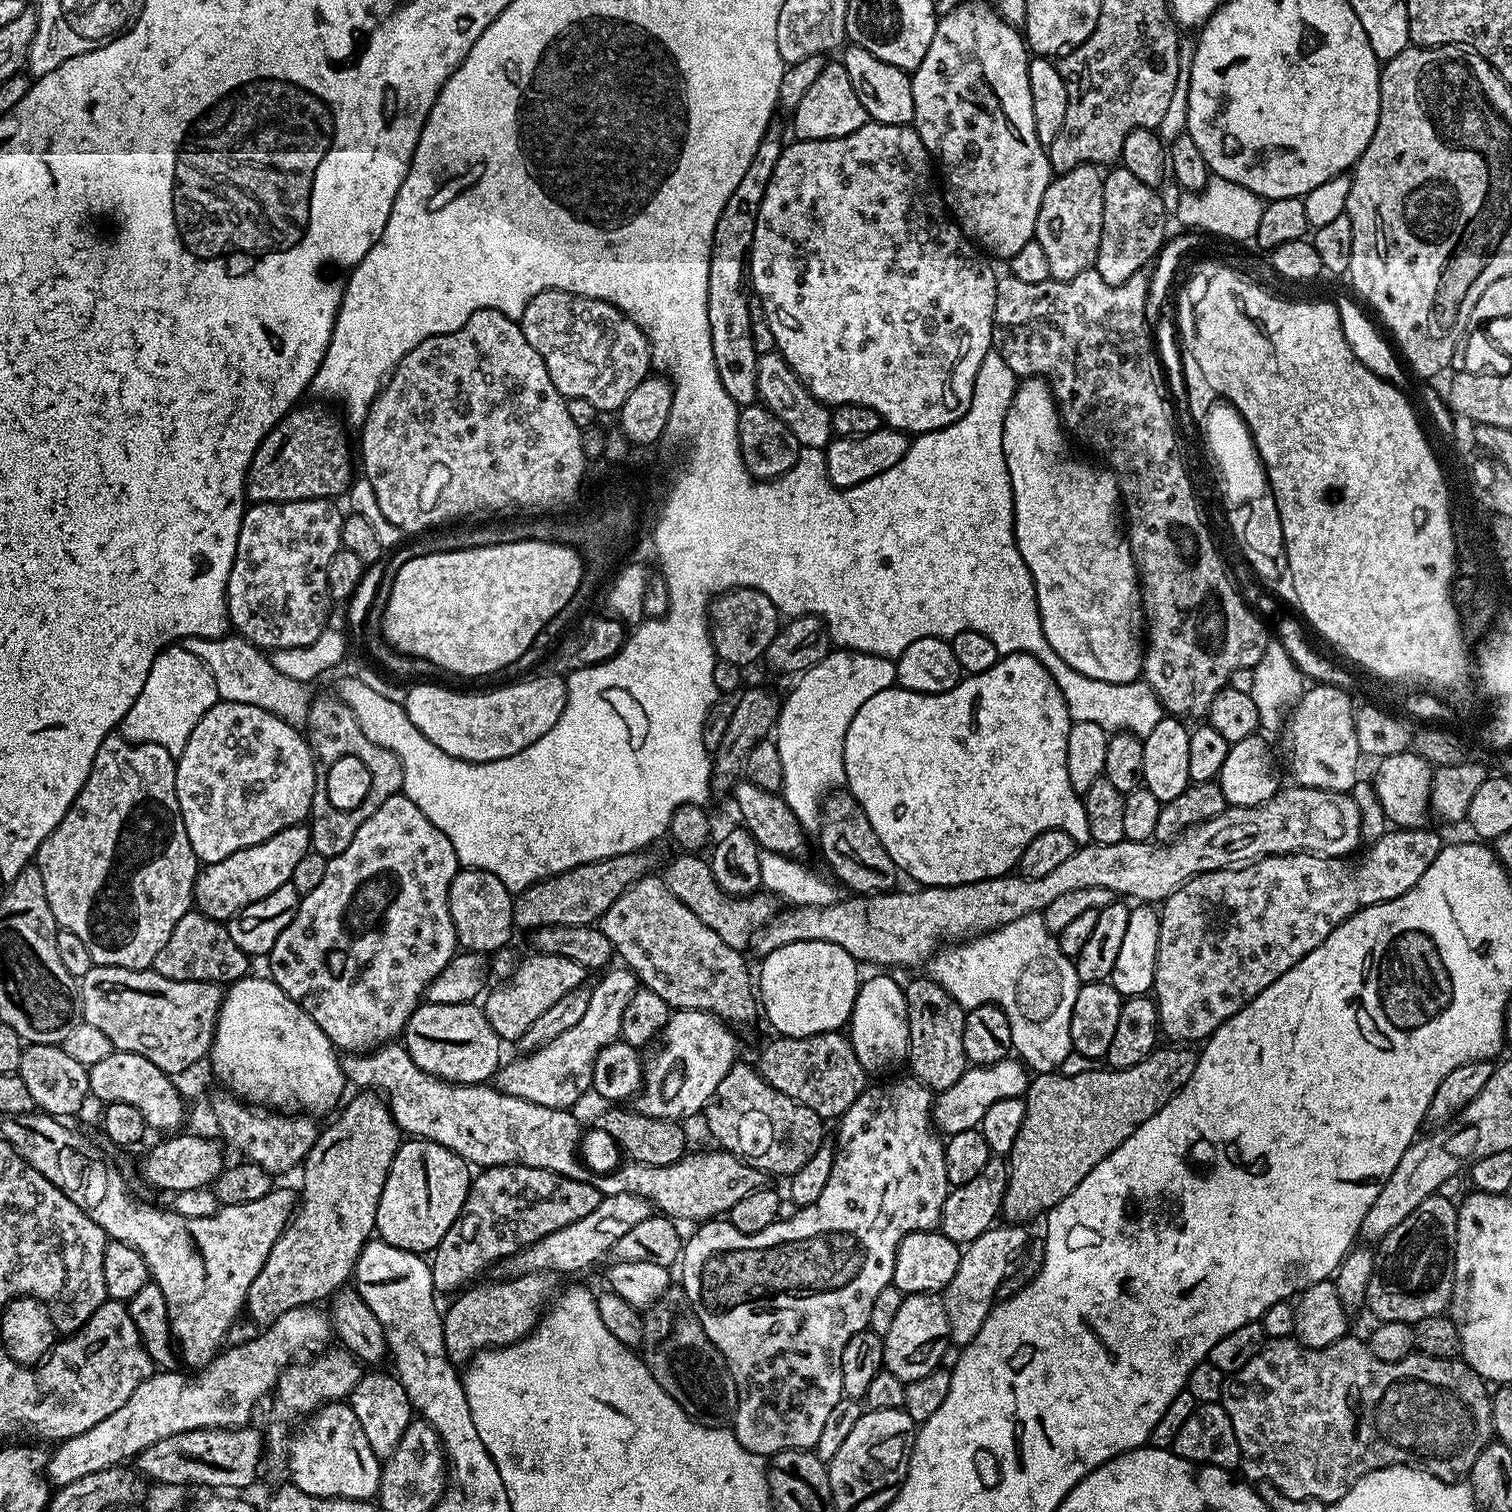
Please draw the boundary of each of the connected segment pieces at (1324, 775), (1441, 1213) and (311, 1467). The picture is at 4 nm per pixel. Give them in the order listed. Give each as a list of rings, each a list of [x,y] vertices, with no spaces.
[[[1316,682],[1292,710],[1286,732],[1292,735],[1292,776],[1299,787],[1351,793],[1355,786],[1362,753],[1356,733],[1356,708],[1348,695],[1343,688]]]
[[[1444,1194],[1426,1198],[1426,1202],[1422,1202],[1410,1214],[1406,1214],[1406,1218],[1402,1218],[1402,1222],[1394,1226],[1394,1230],[1390,1230],[1379,1240],[1374,1252],[1374,1274],[1370,1278],[1366,1297],[1366,1308],[1377,1316],[1377,1321],[1406,1322],[1414,1326],[1422,1318],[1438,1316],[1449,1311],[1456,1265],[1456,1209],[1457,1205],[1451,1204]]]
[[[337,1402],[325,1404],[319,1412],[313,1412],[303,1421],[300,1433],[291,1437],[286,1448],[286,1461],[290,1482],[298,1490],[306,1490],[306,1494],[314,1494],[318,1498],[346,1498],[347,1500],[372,1500],[380,1490],[381,1457],[370,1450],[370,1442],[366,1442],[366,1434],[358,1417],[354,1414],[351,1403]]]

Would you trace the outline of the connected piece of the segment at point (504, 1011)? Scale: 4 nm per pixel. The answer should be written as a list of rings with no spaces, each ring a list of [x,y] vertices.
[[[545,952],[531,955],[513,967],[511,976],[501,983],[504,984],[501,988],[494,989],[492,993],[489,991],[483,997],[485,1000],[482,1000],[484,1017],[504,1042],[520,1041],[522,1034],[526,1034],[526,1030],[530,1030],[530,1025],[543,1012],[550,1010],[550,1006],[554,1006],[558,998],[570,994],[570,990],[579,988],[585,983],[586,970],[578,966],[578,962],[570,962],[570,958],[558,958]]]

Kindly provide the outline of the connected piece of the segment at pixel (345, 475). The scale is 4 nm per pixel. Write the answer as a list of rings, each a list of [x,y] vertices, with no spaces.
[[[306,404],[293,408],[282,417],[258,446],[244,478],[244,494],[249,501],[277,504],[295,500],[326,500],[343,497],[352,487],[354,448],[348,445],[345,421],[320,404]]]

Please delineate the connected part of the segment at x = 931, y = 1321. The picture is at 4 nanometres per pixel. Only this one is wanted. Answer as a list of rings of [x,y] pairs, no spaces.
[[[927,1292],[905,1295],[894,1323],[884,1336],[884,1368],[906,1382],[926,1378],[926,1374],[945,1363],[951,1335],[948,1311],[939,1295]]]

